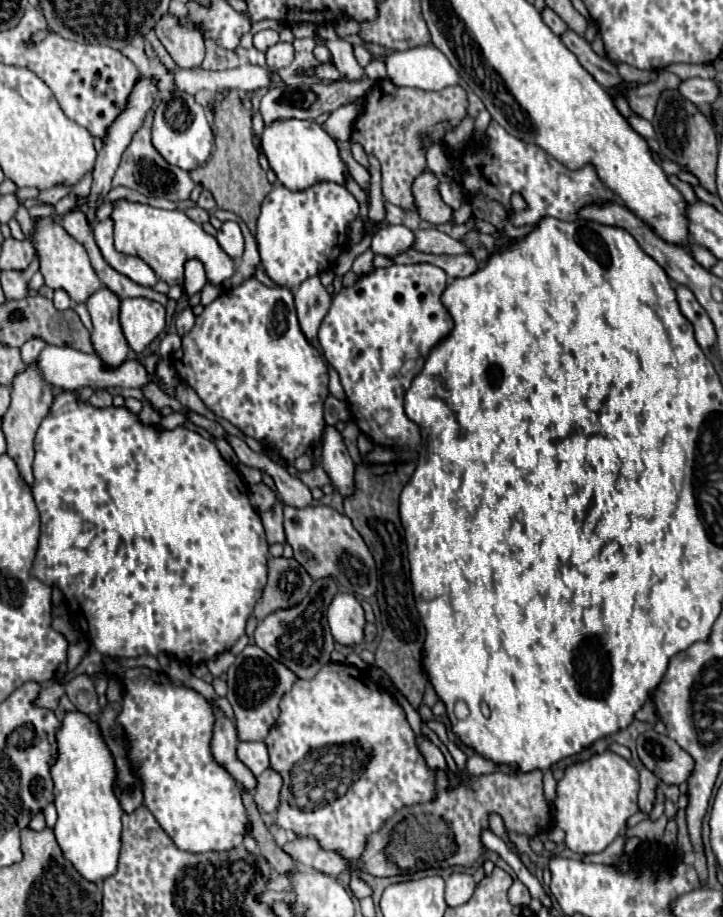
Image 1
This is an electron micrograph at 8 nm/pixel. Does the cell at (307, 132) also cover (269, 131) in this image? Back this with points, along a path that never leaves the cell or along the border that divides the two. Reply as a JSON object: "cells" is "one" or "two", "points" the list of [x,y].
{"cells":"one","points":[[287,138]]}

